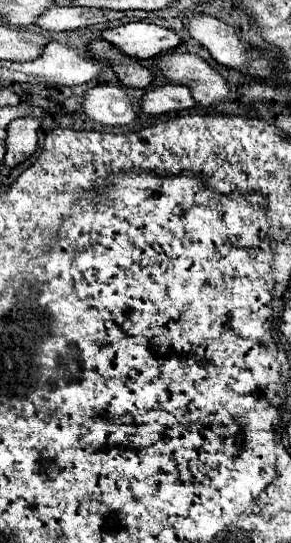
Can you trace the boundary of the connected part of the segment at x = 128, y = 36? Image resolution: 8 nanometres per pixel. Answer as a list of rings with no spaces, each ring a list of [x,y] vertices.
[[[143,21],[109,27],[101,31],[101,39],[109,41],[115,49],[135,59],[157,57],[161,53],[173,51],[181,43],[181,37],[175,31]]]

